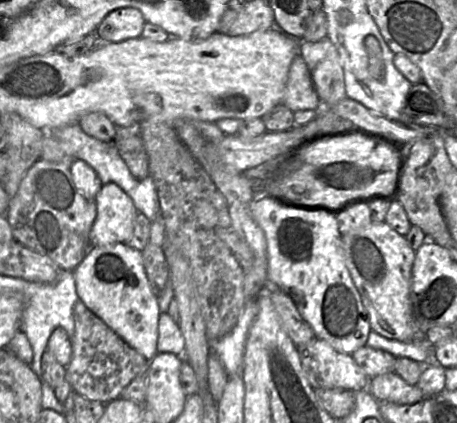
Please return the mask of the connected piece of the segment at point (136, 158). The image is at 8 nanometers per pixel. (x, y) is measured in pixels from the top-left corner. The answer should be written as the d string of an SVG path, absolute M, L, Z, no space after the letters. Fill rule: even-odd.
M137 126L116 127L112 143L136 180L144 180L149 176L147 154Z

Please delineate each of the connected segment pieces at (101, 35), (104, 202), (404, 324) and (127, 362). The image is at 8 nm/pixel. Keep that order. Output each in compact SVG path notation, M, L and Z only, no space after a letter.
M124 7L111 11L95 30L99 42L115 43L141 36L145 20L135 8Z
M106 184L95 197L97 216L90 231L91 246L125 244L138 214L130 197L116 184Z
M384 222L342 236L346 267L367 311L371 330L380 336L408 342L417 336L411 316L410 288L415 251L404 236Z
M80 299L73 307L73 319L73 352L66 367L66 380L75 392L89 400L107 404L120 398L123 389L147 369L149 361L111 330Z

